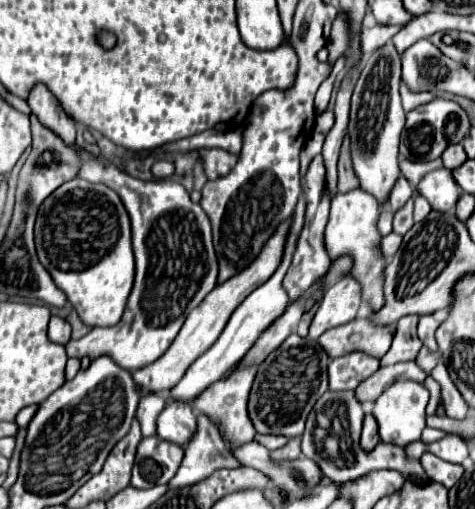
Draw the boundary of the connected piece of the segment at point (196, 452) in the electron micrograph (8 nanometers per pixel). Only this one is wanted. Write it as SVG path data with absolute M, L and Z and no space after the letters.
M198 416L198 432L186 446L180 470L176 472L176 478L172 478L172 482L168 484L168 490L194 486L196 482L202 482L216 470L236 466L240 466L240 462L232 458L228 448L224 446L218 428L212 426L210 418Z

